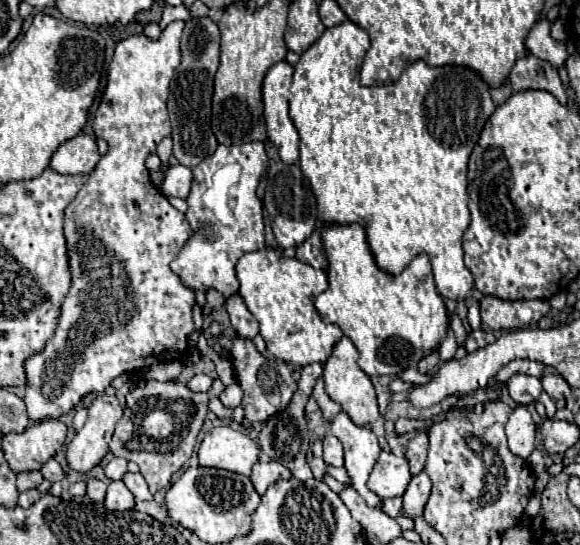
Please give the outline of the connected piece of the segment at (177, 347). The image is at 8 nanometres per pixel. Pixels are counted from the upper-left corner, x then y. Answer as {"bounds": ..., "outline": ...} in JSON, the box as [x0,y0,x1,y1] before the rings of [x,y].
{"bounds":[23,21,195,421],"outline":[[[173,21],[157,41],[151,41],[145,35],[133,35],[119,41],[115,47],[107,71],[107,85],[93,119],[93,133],[107,141],[109,151],[99,159],[77,197],[65,209],[63,229],[67,239],[71,289],[61,305],[55,335],[47,341],[41,353],[31,355],[23,365],[27,375],[27,391],[23,399],[33,421],[61,417],[75,409],[85,395],[103,393],[115,377],[143,369],[149,357],[161,361],[173,359],[181,357],[191,347],[191,335],[195,331],[191,307],[195,305],[195,293],[185,287],[181,277],[169,267],[191,237],[191,227],[185,215],[171,207],[165,195],[151,183],[145,167],[145,157],[155,153],[161,139],[171,133],[167,95],[175,67],[181,61],[181,31],[183,21]]]}

